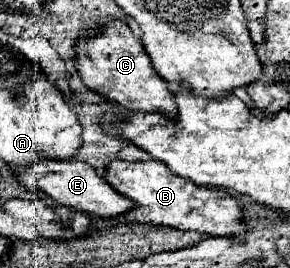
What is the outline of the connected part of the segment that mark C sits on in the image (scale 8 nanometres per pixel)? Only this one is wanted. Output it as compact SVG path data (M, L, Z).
M109 21L99 37L87 37L77 41L77 71L83 83L103 95L107 101L123 105L127 111L149 111L175 117L177 105L169 85L155 73L151 59L147 57L143 43L135 39L125 21Z

